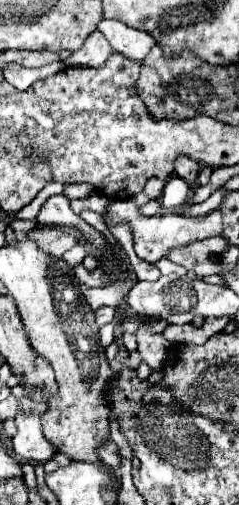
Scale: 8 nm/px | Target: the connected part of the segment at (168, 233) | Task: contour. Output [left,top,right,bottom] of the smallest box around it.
[107,199,223,263]

